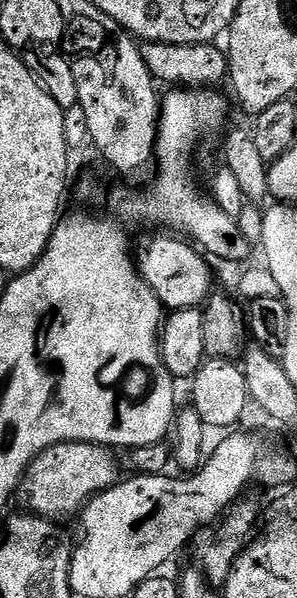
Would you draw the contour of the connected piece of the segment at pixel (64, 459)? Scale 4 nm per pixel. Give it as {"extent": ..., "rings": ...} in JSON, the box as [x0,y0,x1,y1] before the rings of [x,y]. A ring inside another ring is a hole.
{"extent":[19,442,121,519],"rings":[[[87,442],[56,443],[41,451],[25,468],[19,484],[34,514],[42,518],[60,519],[76,514],[101,491],[118,482],[121,473],[112,456],[112,450],[100,444]]]}

